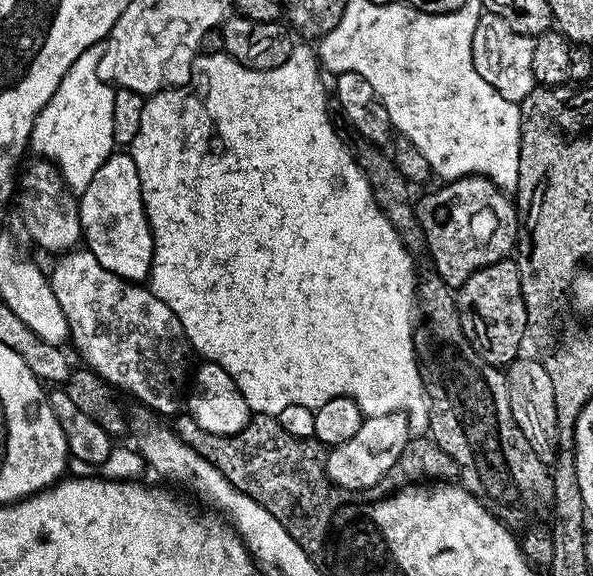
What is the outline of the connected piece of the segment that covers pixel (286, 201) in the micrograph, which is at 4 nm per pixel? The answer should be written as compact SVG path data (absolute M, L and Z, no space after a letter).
M306 44L295 45L292 56L288 56L288 60L284 64L280 64L280 68L272 68L271 70L253 70L247 66L241 66L235 58L230 57L225 52L210 57L195 57L194 70L190 73L190 81L186 85L161 90L159 94L152 94L146 98L144 112L140 115L140 132L136 132L136 140L130 143L128 152L136 164L136 172L140 172L142 199L144 200L146 215L150 221L150 231L154 237L154 255L150 265L148 289L157 298L164 300L168 304L168 308L172 308L172 312L176 312L176 316L186 333L186 341L190 343L191 351L195 355L203 354L201 357L207 362L220 364L220 368L224 368L224 372L228 372L232 376L236 388L240 388L248 408L255 415L277 416L280 412L284 412L284 408L288 408L292 404L300 404L315 411L318 407L328 404L328 400L333 398L349 398L362 410L363 415L375 418L385 414L404 412L410 423L411 431L425 431L430 424L430 402L426 399L426 386L422 382L422 374L418 371L418 357L414 351L414 328L416 325L414 262L416 262L416 258L406 249L398 230L392 228L392 224L384 216L384 212L380 212L380 208L368 188L368 180L364 180L364 172L360 172L356 160L350 155L349 148L342 140L341 133L337 129L334 131L334 126L330 123L330 114L326 111L326 86L322 83L324 74L320 69L317 53L311 47L309 50L308 47L302 45Z

